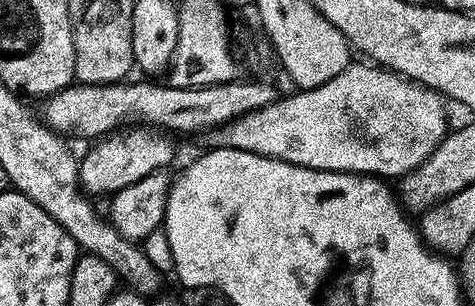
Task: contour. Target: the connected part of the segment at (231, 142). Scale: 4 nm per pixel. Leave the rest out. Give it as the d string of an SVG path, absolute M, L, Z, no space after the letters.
M359 61L318 88L277 97L269 106L207 131L207 145L254 152L311 170L339 170L381 180L405 176L423 164L447 134L445 99L383 66Z

